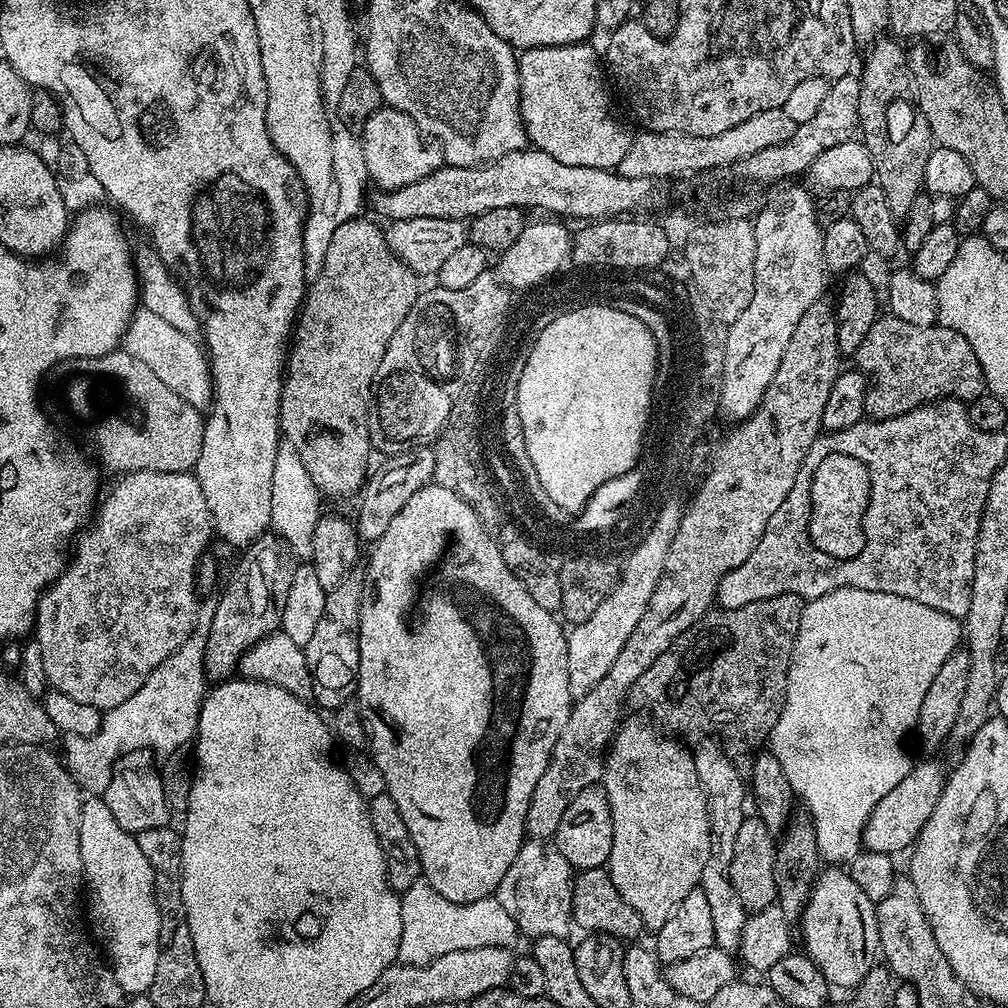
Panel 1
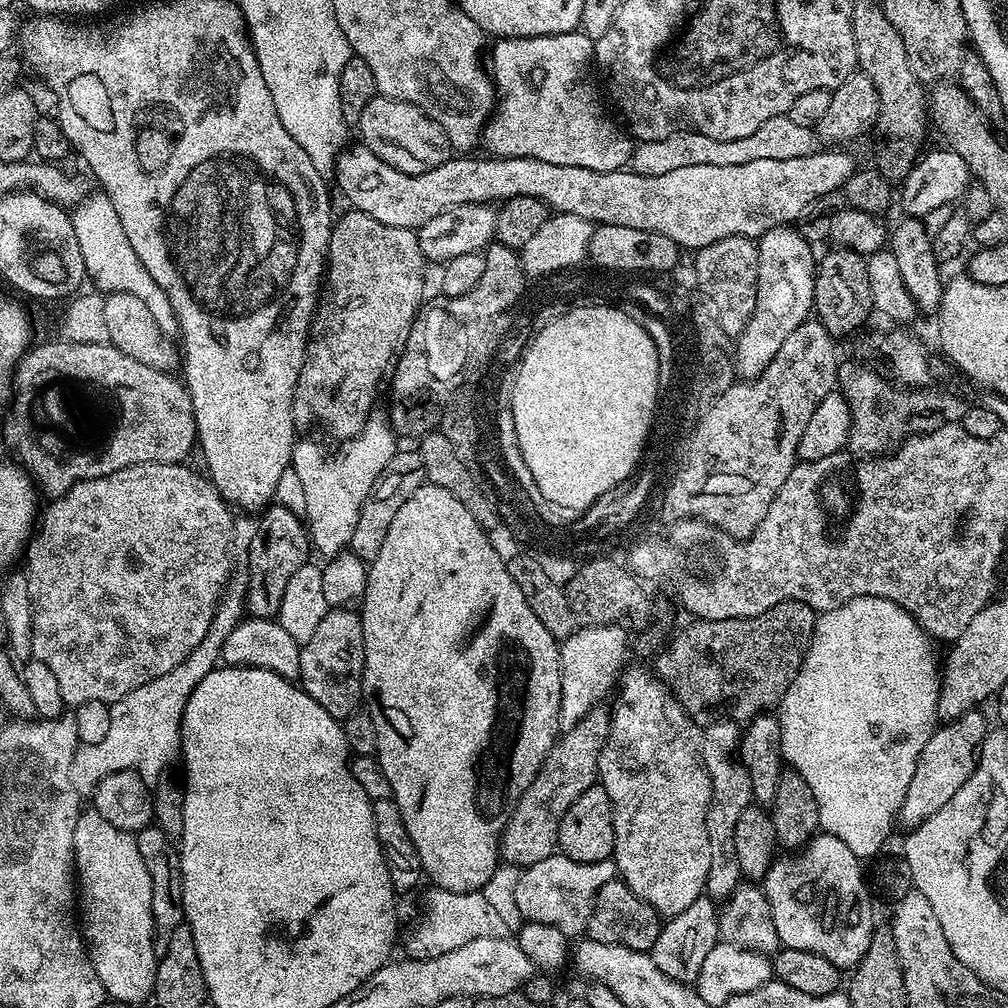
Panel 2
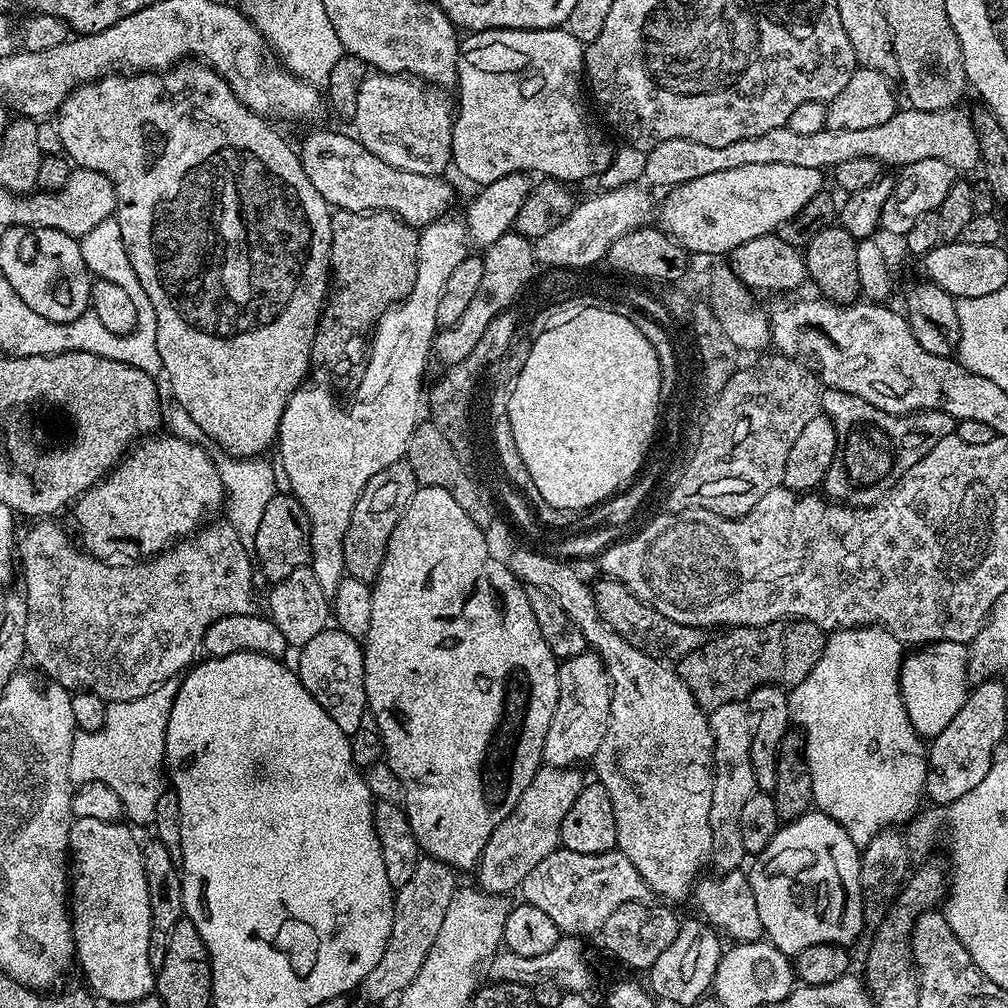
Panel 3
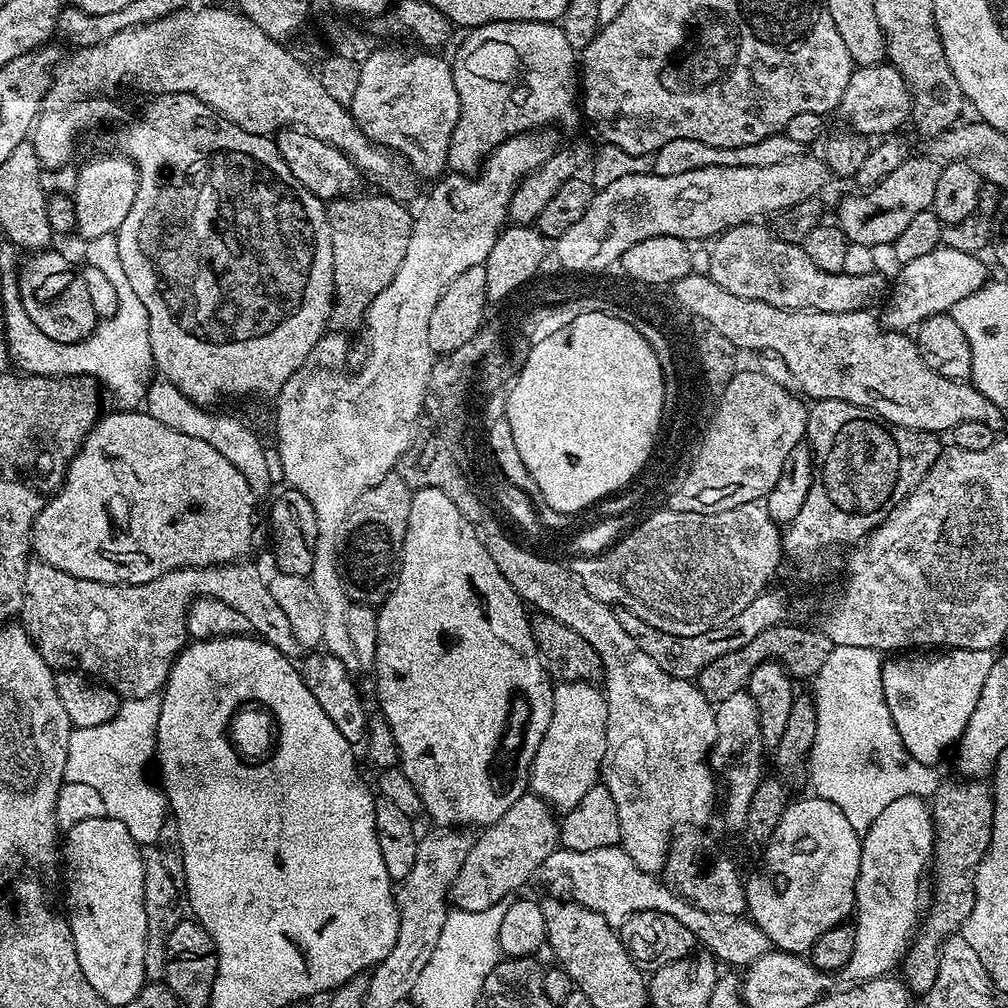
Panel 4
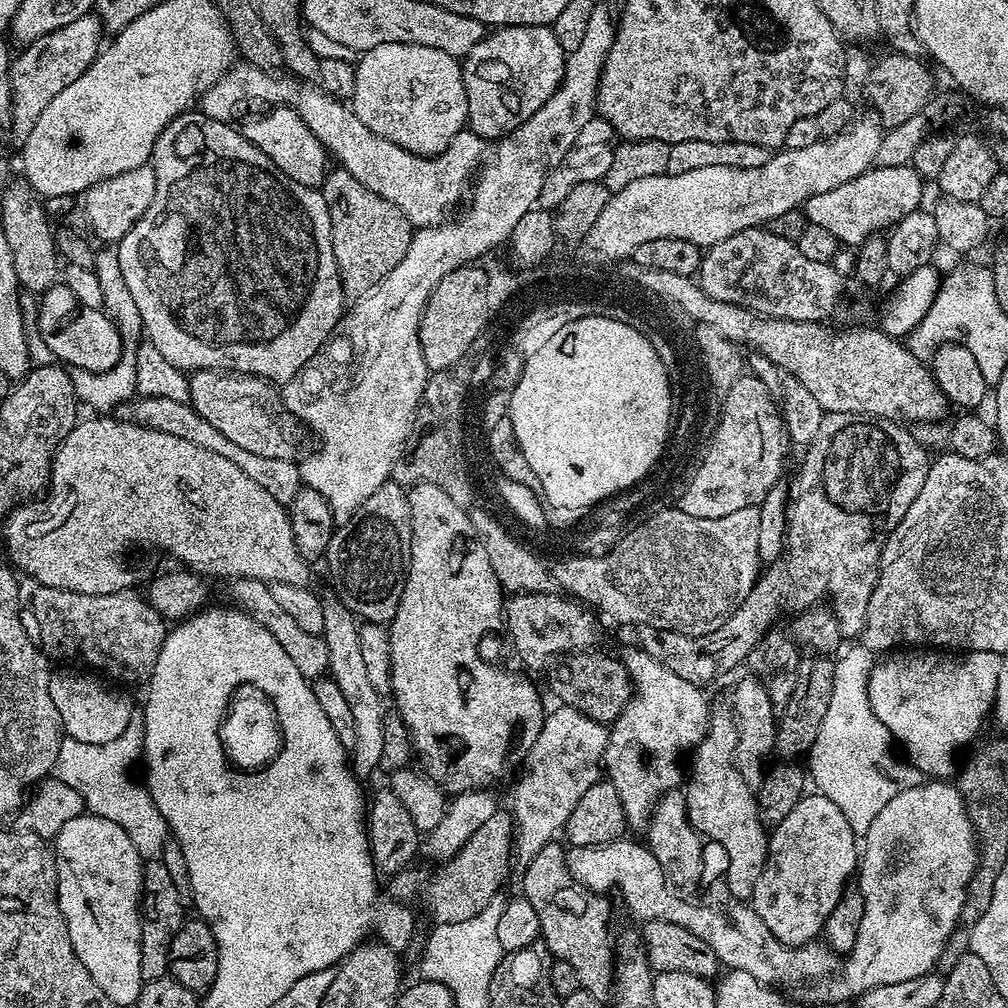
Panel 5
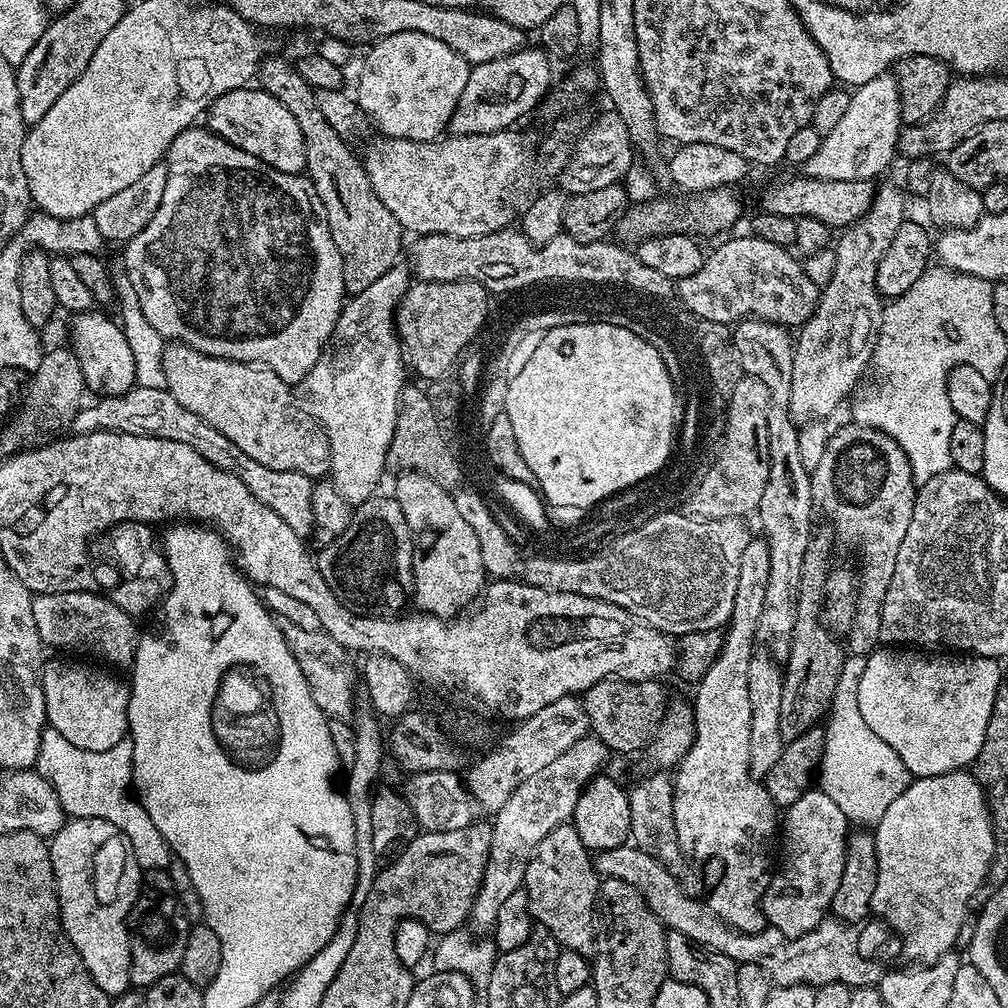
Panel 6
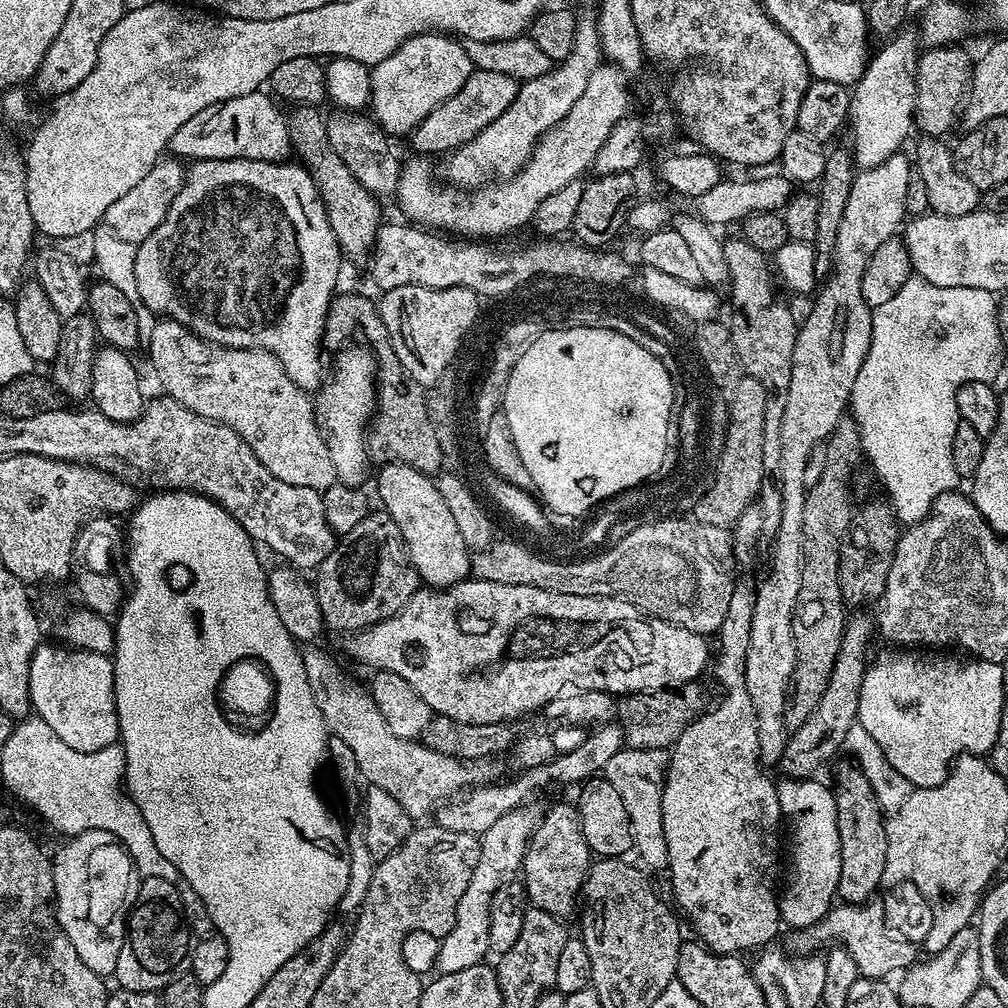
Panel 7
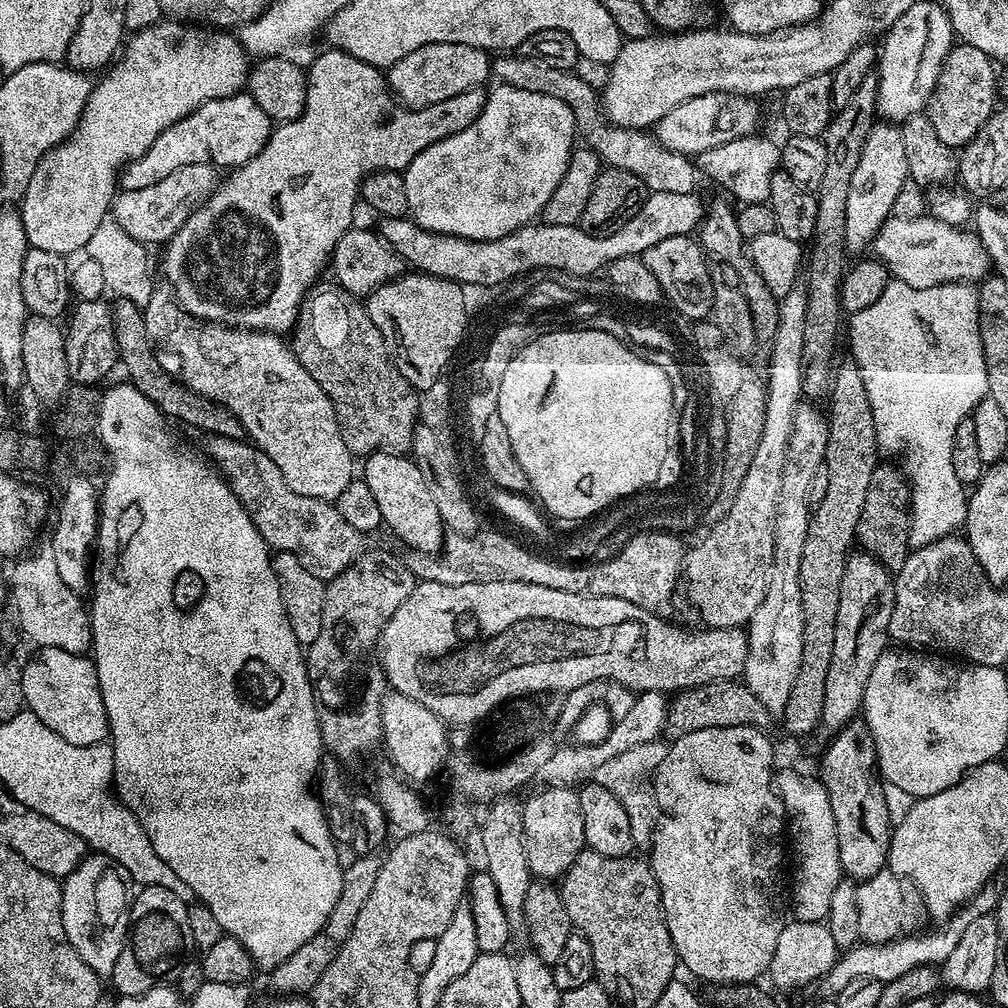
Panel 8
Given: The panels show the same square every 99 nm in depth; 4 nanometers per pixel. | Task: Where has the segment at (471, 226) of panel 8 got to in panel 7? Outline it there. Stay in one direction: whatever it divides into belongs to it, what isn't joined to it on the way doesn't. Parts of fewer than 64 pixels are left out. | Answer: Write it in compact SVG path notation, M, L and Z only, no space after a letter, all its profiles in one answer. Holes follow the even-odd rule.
M581 15L576 22L574 50L570 50L568 57L559 61L551 72L523 81L516 89L514 102L510 102L510 106L506 106L506 110L486 126L486 130L447 157L447 183L461 190L475 190L518 175L536 149L536 141L570 114L570 106L578 102L582 90L586 90L586 82L590 82L590 74L594 74L601 62L596 17Z

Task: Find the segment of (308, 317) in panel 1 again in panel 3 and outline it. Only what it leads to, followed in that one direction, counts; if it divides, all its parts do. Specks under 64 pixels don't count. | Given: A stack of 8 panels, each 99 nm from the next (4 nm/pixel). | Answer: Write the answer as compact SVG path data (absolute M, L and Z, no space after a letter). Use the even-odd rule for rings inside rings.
M336 210L332 212L332 255L330 257L330 291L324 306L323 312L320 313L320 325L316 328L316 340L312 343L312 354L317 361L328 364L328 368L336 376L348 376L351 372L359 373L362 368L361 361L356 361L354 357L359 354L360 347L365 347L366 341L369 339L370 333L380 323L384 313L389 308L393 308L395 304L399 304L401 300L405 300L412 292L414 286L414 278L416 277L416 255L418 254L418 246L420 245L420 232L411 228L402 218L398 218L393 212L346 212Z

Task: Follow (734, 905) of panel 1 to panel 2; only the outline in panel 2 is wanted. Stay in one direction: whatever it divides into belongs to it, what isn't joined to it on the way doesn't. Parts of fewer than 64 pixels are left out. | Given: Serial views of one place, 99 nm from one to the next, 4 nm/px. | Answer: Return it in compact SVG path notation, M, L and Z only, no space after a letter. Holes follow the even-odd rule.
M721 718L705 723L700 734L700 760L712 783L712 801L708 807L706 830L710 838L710 874L706 874L706 892L713 898L727 898L742 883L738 850L734 850L734 825L742 810L753 803L750 778L740 764L738 745L742 728L735 720Z

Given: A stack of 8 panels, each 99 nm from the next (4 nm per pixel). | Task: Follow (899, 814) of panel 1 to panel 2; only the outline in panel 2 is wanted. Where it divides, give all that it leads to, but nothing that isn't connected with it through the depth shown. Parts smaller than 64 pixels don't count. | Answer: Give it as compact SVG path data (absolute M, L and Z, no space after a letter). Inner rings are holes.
M973 710L962 714L957 720L941 723L933 731L932 736L922 746L922 754L918 754L918 766L914 770L914 778L910 778L910 786L906 790L906 796L902 798L898 824L904 830L916 828L926 818L938 814L958 790L970 778L970 774L976 769L976 757L980 751L980 744L990 731L990 725L980 710Z

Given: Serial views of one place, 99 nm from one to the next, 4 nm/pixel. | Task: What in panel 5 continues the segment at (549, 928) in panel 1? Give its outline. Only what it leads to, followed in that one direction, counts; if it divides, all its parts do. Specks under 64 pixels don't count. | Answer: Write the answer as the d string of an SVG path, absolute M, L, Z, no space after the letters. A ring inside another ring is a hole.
M621 838L614 842L606 842L602 846L569 847L566 855L570 874L574 874L578 883L585 884L592 892L608 894L611 893L611 888L616 888L617 894L624 899L629 914L637 916L640 922L665 920L666 922L674 922L678 926L686 926L686 930L690 930L690 934L698 934L698 938L702 938L702 942L706 942L706 946L710 946L710 950L714 950L714 954L720 959L720 963L725 969L746 970L746 974L758 978L758 982L763 984L781 986L780 984L801 983L800 985L803 985L805 982L822 980L837 971L838 954L834 950L830 950L827 944L815 939L811 940L809 944L792 948L788 944L778 942L778 938L774 938L774 934L770 934L766 922L762 922L762 918L758 918L756 911L747 903L732 902L724 908L729 907L725 912L719 912L722 911L719 907L709 906L704 902L696 904L697 902L692 900L683 900L670 894L668 883L662 874L662 866L658 866L658 858L654 858L652 851L641 841L639 844L636 840L628 839Z

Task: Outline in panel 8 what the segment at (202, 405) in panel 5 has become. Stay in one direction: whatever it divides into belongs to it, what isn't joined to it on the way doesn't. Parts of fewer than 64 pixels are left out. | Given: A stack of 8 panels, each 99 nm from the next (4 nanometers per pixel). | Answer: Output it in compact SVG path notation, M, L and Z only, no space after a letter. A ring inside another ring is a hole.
M156 290L148 303L142 307L146 334L149 340L165 344L180 359L179 375L188 388L198 394L220 403L234 414L243 428L243 435L257 448L261 448L282 470L284 485L294 494L302 494L306 498L318 498L334 502L346 486L354 479L352 464L354 458L350 450L346 450L346 442L342 442L340 427L336 421L336 411L330 398L310 378L310 374L296 360L291 347L284 344L274 332L251 332L249 328L228 328L224 324L211 324L208 320L194 318L180 307L171 291Z

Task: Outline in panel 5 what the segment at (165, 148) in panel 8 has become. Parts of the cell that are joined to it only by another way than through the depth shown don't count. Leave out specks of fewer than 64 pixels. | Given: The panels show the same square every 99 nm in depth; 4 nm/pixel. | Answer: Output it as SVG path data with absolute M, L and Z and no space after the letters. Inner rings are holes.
M273 108L271 112L245 119L242 134L250 143L258 146L258 150L262 150L262 154L266 154L266 158L274 162L274 166L278 166L284 176L294 178L294 182L307 188L319 189L323 185L330 168L329 153L325 152L322 142L314 138L306 122L302 122L302 118L292 108Z

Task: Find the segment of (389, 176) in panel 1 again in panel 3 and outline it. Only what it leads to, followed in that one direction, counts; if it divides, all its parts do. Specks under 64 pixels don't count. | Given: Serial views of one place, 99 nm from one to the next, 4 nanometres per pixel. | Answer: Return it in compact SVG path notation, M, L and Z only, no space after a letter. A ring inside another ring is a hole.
M373 71L362 82L362 90L358 92L358 110L354 121L354 135L370 154L378 154L382 162L390 162L390 166L398 166L398 170L410 170L414 174L426 174L427 176L444 176L447 168L452 164L452 121L454 119L453 105L448 105L448 100L443 96L439 87L423 83L411 76L391 76L388 72Z

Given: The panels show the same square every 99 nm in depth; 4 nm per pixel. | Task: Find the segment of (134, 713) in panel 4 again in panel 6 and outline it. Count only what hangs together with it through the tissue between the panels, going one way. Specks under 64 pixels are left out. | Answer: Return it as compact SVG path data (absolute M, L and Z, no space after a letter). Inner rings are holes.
M45 727L42 742L38 750L35 771L48 780L50 786L58 794L58 802L62 802L65 813L72 818L102 818L106 822L114 822L118 830L126 834L130 846L134 850L134 858L144 870L164 870L172 863L172 847L158 834L158 826L150 814L140 805L139 800L130 791L132 788L132 741L125 738L110 750L91 753L90 750L72 746L58 732Z

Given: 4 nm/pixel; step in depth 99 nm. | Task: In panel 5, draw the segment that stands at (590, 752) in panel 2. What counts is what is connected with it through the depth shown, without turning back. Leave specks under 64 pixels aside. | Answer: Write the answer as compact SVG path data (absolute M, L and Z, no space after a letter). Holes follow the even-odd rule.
M497 810L470 834L466 846L458 850L456 856L451 856L449 860L443 861L440 868L428 880L428 912L433 916L436 924L449 924L450 922L466 922L466 918L474 918L494 897L501 895L500 887L504 884L504 879L508 876L508 863L511 865L514 860L514 821L512 813L508 810Z

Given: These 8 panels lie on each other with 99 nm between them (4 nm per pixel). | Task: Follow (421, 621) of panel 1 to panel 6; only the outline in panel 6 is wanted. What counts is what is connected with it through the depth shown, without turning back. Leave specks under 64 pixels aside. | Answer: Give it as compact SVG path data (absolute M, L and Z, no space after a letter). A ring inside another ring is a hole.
M401 472L395 477L394 498L406 514L406 526L412 531L412 595L421 613L451 618L467 609L483 593L486 587L486 573L482 564L482 550L474 526L470 526L458 514L455 495L449 489L438 486L430 478L418 472Z

